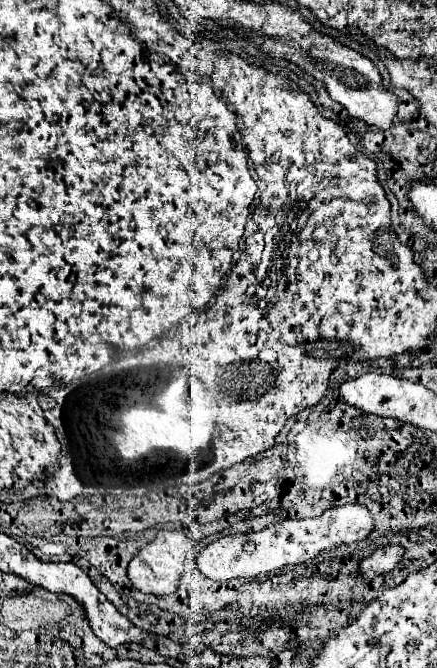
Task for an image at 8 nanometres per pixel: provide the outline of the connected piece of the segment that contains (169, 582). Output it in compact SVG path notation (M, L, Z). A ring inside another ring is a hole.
M159 531L157 537L145 549L141 549L139 555L133 557L127 567L127 575L133 583L133 587L139 589L141 593L153 593L153 595L175 593L181 577L187 571L185 563L187 563L189 549L191 549L191 541L181 531Z

